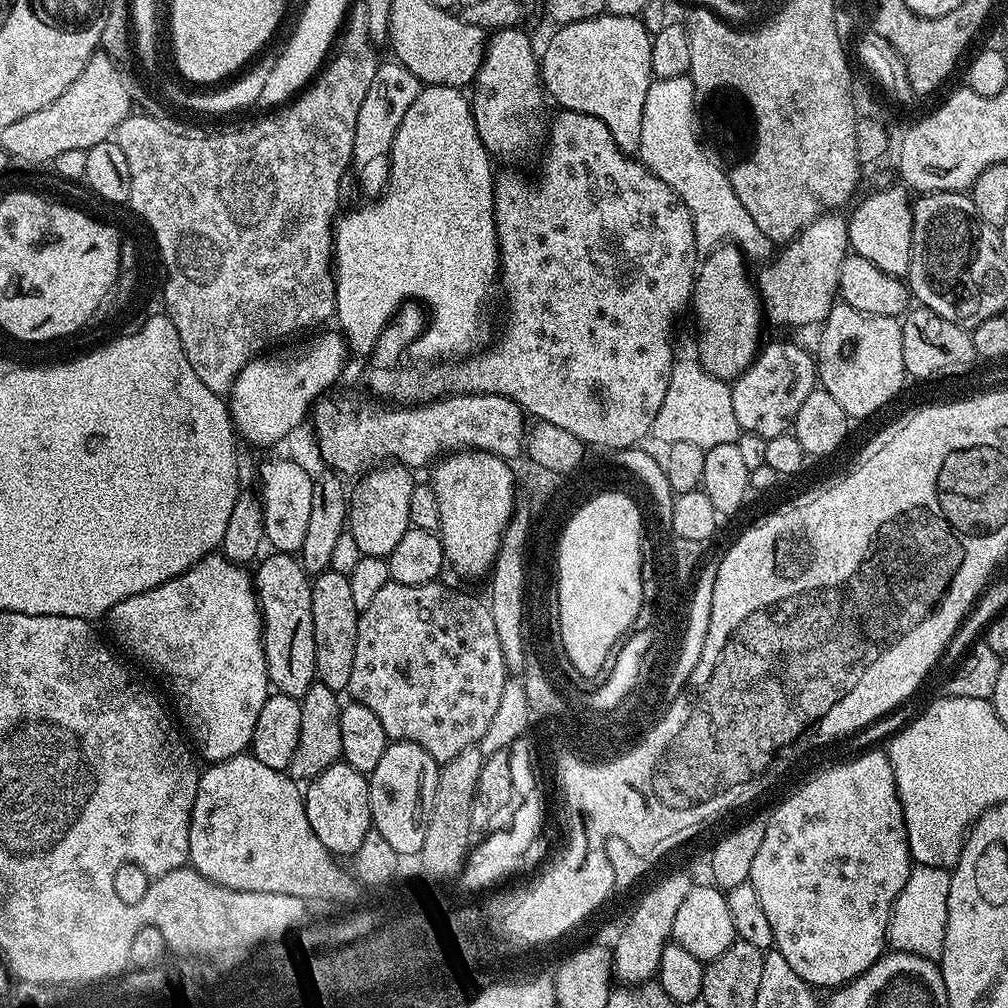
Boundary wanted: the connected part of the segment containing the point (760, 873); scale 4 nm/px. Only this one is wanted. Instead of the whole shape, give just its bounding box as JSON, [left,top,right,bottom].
[748,751,914,990]

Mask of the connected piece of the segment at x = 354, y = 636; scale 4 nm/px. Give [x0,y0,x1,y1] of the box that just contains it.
[311,570,361,694]

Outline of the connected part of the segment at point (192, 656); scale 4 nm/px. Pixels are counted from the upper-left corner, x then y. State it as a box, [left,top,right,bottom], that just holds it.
[106,554,270,762]

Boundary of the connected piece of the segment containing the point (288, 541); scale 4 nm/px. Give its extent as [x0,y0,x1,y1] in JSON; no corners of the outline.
[258,460,314,553]

